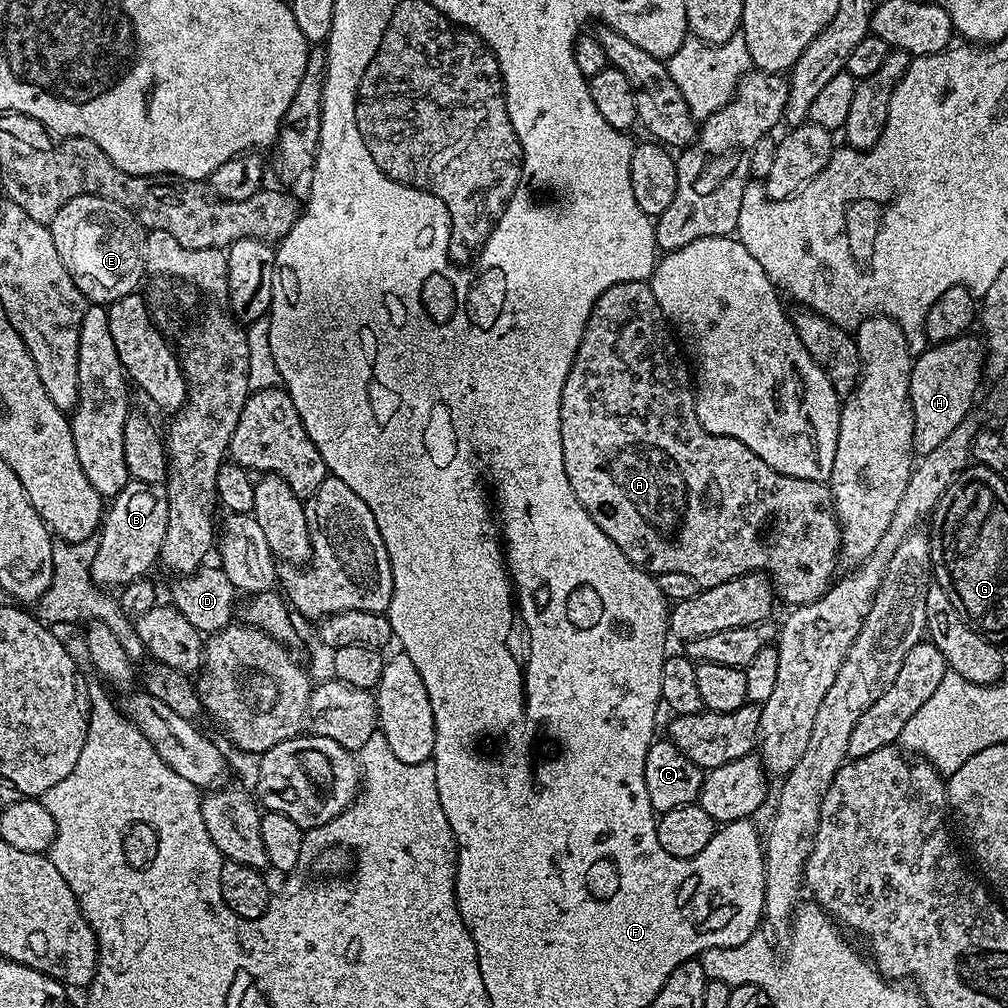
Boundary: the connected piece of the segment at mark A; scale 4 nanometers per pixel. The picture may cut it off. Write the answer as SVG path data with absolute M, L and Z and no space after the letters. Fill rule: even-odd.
M643 280L622 282L610 286L598 298L584 327L582 342L570 366L570 374L562 386L560 421L562 422L562 458L566 466L566 478L570 478L570 486L582 502L584 509L590 514L590 518L598 522L598 526L619 546L622 554L626 554L630 563L653 574L679 570L689 578L694 578L694 582L700 588L722 586L722 582L730 582L730 578L745 576L748 572L763 572L770 574L775 595L779 599L781 596L788 606L814 602L822 593L827 592L833 583L837 575L835 574L836 560L838 561L840 556L840 524L836 521L836 512L832 508L831 487L819 480L794 478L782 474L766 466L766 462L762 462L762 458L758 458L754 450L742 446L742 442L729 436L710 434L700 425L696 413L694 380L690 375L689 365L674 339L673 329L664 319L662 310L658 306L658 298L654 298L651 283Z

